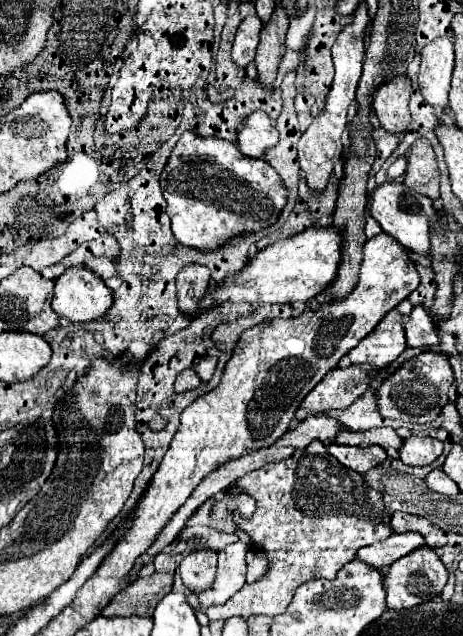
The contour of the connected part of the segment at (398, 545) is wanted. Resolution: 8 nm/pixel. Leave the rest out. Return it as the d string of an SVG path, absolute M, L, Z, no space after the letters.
M392 533L386 541L378 541L376 545L368 545L364 549L360 549L360 553L354 559L360 559L376 569L388 567L392 561L408 555L412 549L422 547L424 537L420 533Z

